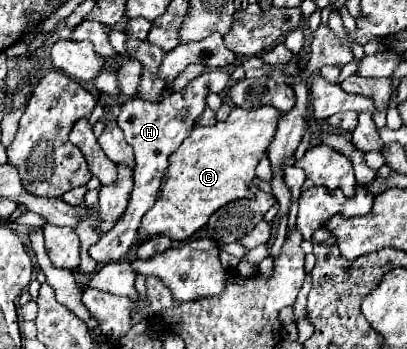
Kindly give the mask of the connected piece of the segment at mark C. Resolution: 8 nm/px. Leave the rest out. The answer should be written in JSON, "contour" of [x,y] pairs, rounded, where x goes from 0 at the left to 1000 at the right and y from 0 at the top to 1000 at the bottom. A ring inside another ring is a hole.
{"contour":[[[575,304],[550,350],[531,350],[526,361],[482,355],[442,424],[418,441],[403,533],[393,539],[378,590],[349,625],[339,688],[349,693],[354,682],[369,682],[369,670],[457,688],[491,659],[541,590],[585,567],[614,567],[614,533],[629,516],[629,476],[654,441],[693,332],[698,327],[673,304],[619,315]]]}

